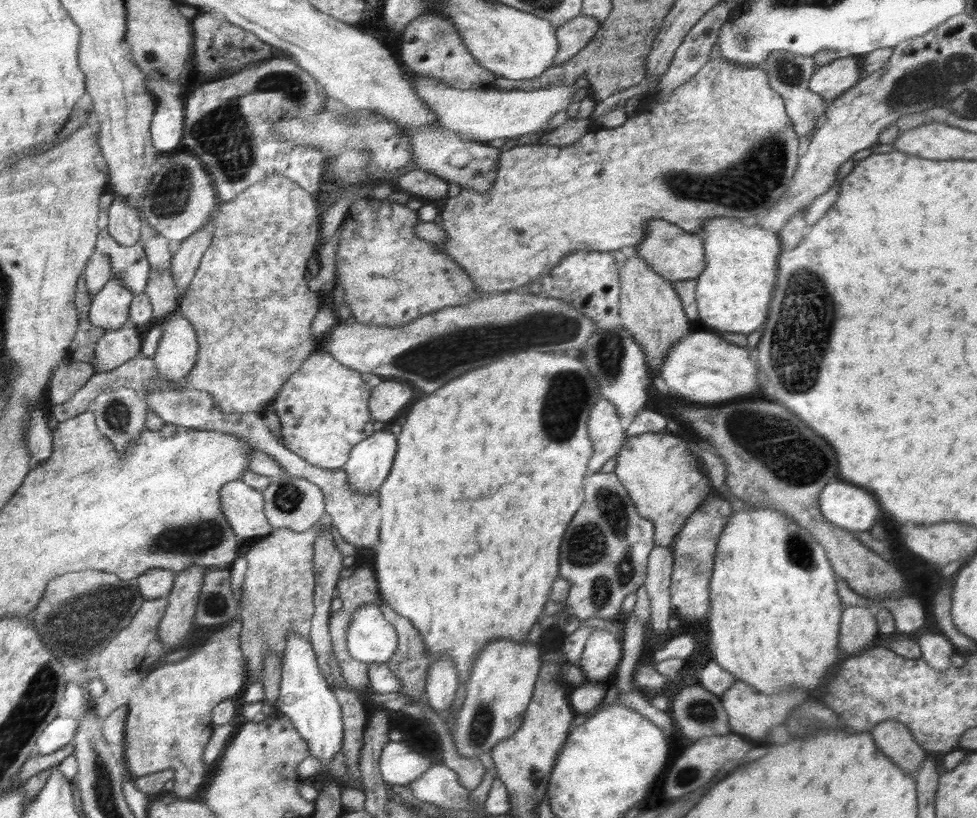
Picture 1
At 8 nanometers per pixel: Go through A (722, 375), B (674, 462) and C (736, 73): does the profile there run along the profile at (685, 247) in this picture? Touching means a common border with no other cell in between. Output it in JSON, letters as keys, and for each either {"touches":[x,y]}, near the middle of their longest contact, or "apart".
{"A":"apart","B":"apart","C":{"touches":[664,220]}}

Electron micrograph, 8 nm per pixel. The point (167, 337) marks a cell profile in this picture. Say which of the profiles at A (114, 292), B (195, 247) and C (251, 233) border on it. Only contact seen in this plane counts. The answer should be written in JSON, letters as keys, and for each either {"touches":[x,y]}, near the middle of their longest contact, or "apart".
{"A":"apart","B":"apart","C":{"touches":[197,352]}}

